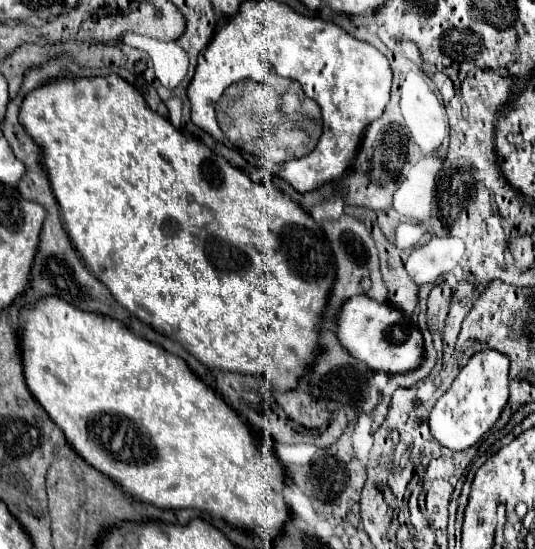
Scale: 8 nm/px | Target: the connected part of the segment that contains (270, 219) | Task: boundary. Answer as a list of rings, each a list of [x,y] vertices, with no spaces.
[[[114,73],[108,77],[66,75],[36,87],[22,101],[20,123],[42,151],[42,163],[50,179],[54,197],[60,205],[64,229],[68,231],[76,253],[86,263],[86,267],[94,275],[98,275],[98,279],[108,287],[118,305],[128,309],[142,323],[150,325],[158,333],[180,343],[186,351],[190,351],[190,355],[194,355],[194,359],[198,359],[208,369],[240,375],[264,375],[278,391],[290,389],[294,387],[294,383],[298,383],[298,375],[306,371],[306,367],[310,367],[310,363],[314,361],[322,313],[326,309],[336,275],[336,263],[324,231],[298,203],[290,201],[272,185],[250,181],[246,173],[220,159],[202,141],[190,135],[184,137],[184,133],[176,129],[166,117],[152,111],[144,97],[130,83]]]

